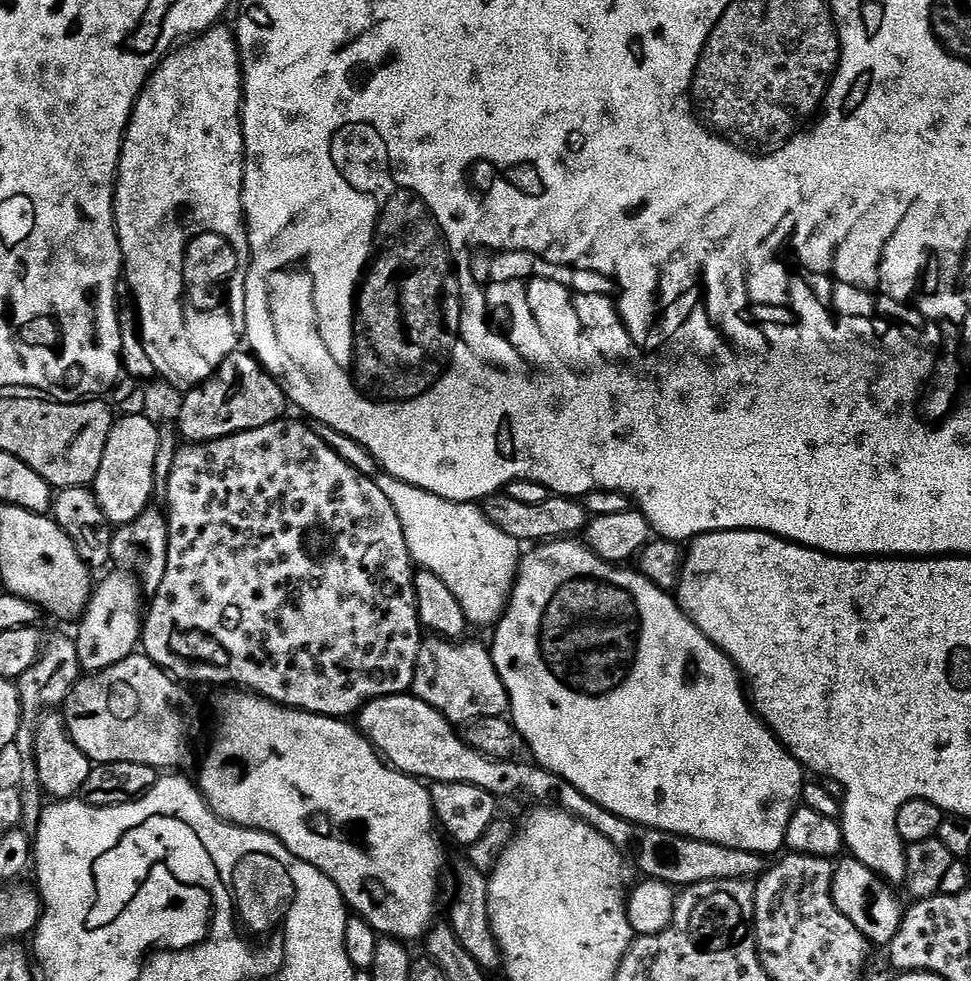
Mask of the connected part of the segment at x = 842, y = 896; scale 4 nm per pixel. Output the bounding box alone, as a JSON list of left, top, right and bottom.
[832,858,905,945]

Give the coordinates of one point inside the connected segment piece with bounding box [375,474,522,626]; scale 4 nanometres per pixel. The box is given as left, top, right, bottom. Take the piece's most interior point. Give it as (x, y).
(456, 542)

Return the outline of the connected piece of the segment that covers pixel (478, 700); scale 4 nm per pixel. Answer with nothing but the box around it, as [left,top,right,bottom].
[411,638,509,722]

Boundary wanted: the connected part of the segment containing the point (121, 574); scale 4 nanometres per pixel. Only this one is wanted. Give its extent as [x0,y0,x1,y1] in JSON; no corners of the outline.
[74,570,142,674]

